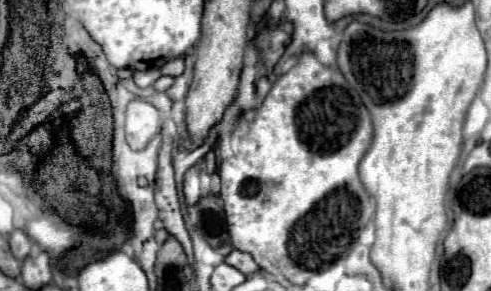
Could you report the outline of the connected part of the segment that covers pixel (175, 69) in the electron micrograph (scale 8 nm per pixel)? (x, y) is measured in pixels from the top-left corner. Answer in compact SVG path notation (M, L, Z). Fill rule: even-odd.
M177 58L177 60L169 60L169 62L165 62L163 66L161 66L161 74L163 76L181 76L183 74L183 60L181 58Z

